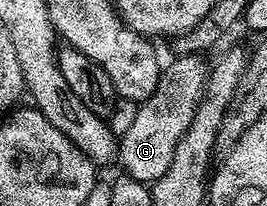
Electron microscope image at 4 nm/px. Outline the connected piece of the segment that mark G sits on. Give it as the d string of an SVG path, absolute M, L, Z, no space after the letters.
M180 56L160 72L157 89L153 95L141 103L136 120L129 125L128 132L119 137L117 159L122 170L131 179L151 184L161 178L172 161L173 149L177 141L189 127L196 105L206 86L207 69L196 56Z

